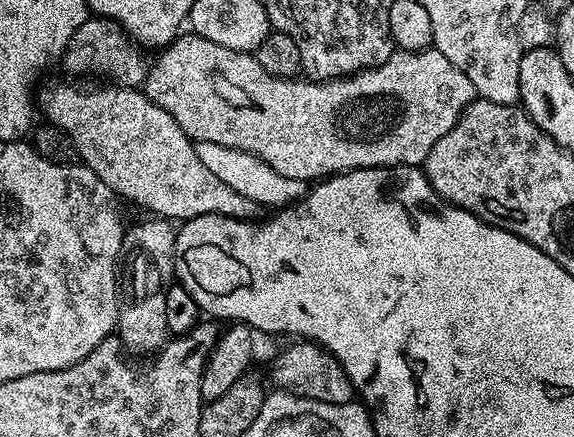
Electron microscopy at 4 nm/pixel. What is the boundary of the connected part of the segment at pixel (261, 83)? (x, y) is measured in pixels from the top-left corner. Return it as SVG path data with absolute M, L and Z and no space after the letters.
M189 31L175 37L157 57L146 77L146 97L156 107L164 107L191 141L220 143L225 149L251 153L268 163L272 171L307 183L317 183L350 169L421 166L428 159L428 151L456 127L460 115L476 100L468 75L452 67L440 50L433 47L419 53L396 51L380 67L361 69L350 77L336 77L333 81L268 75L257 56L220 47L220 43Z

